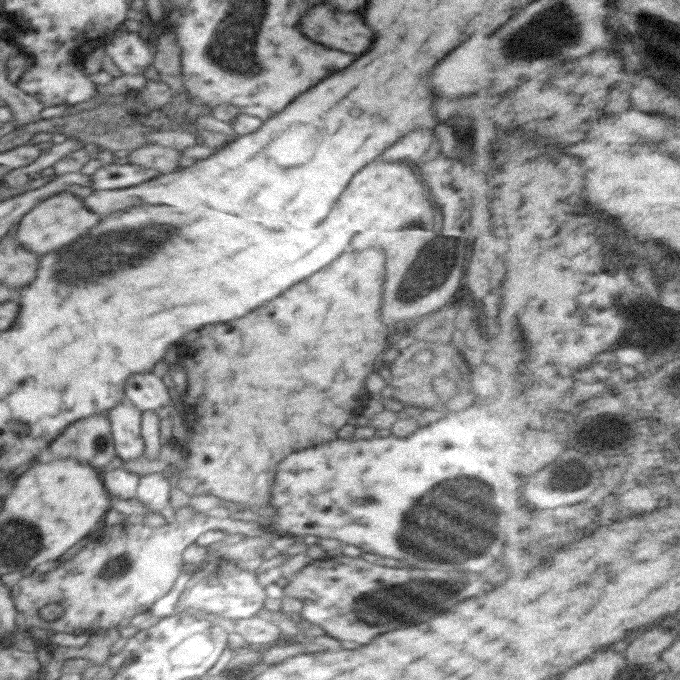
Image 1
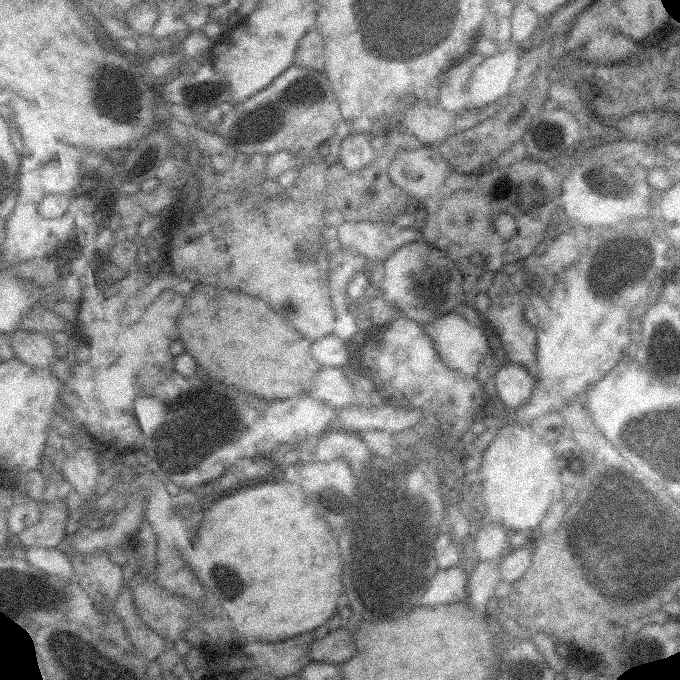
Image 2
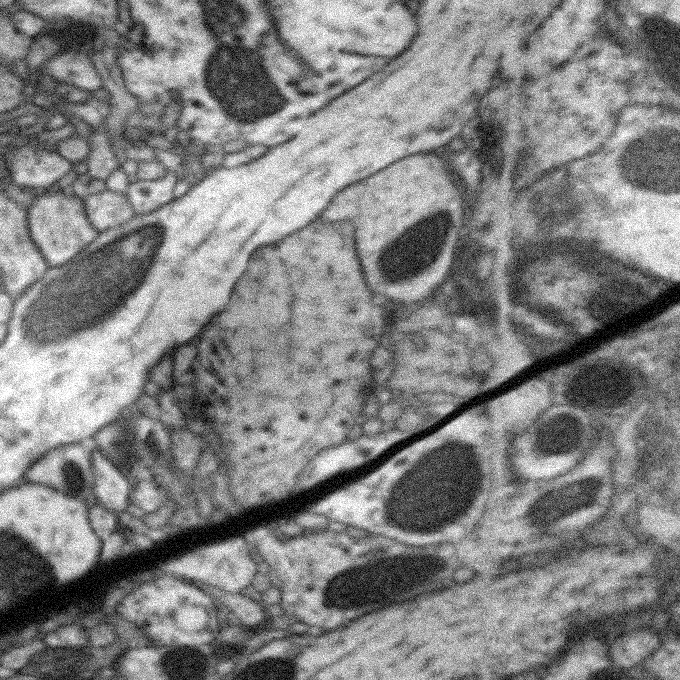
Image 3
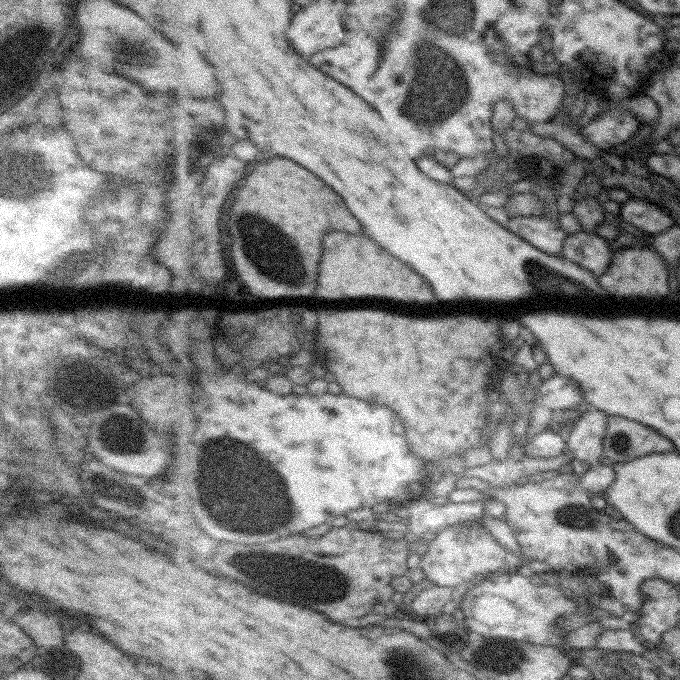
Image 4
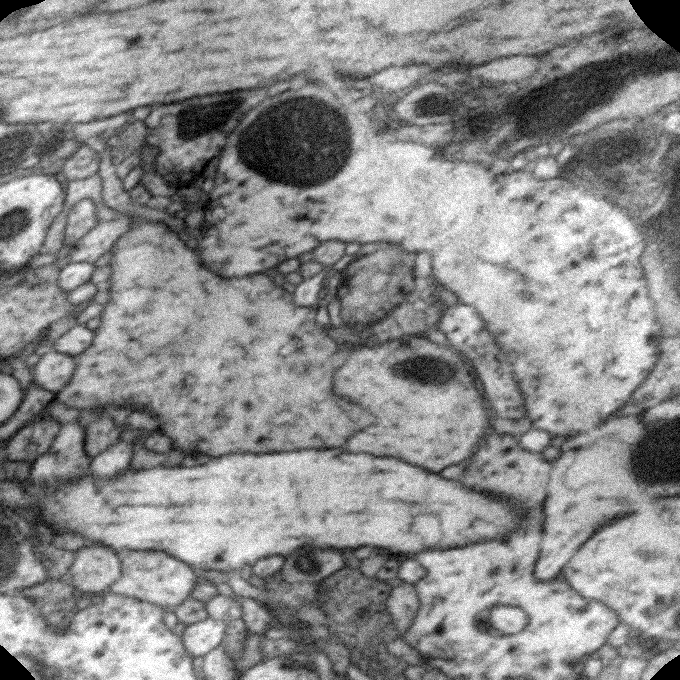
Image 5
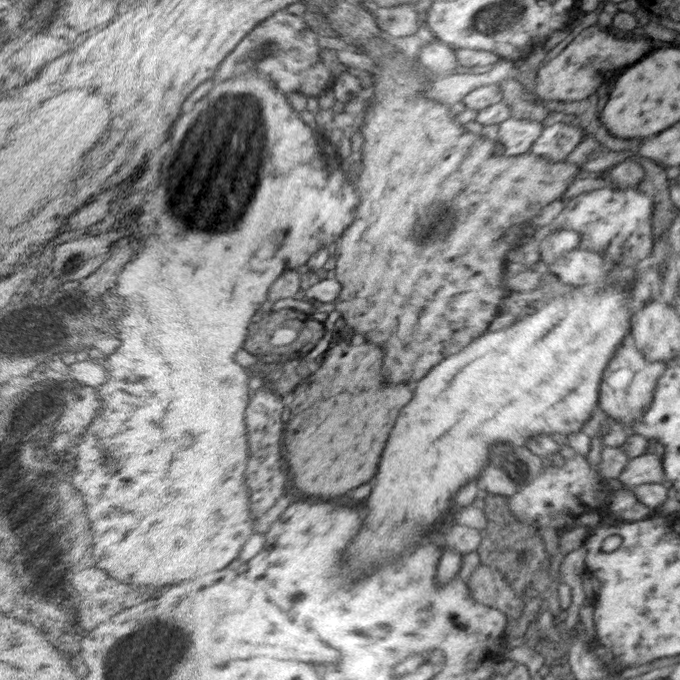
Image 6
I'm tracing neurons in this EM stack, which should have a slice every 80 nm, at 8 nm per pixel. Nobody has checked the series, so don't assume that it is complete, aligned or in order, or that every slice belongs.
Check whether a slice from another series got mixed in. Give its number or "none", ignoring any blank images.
2

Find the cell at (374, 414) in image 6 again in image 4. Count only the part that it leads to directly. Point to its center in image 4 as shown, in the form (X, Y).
(279, 212)

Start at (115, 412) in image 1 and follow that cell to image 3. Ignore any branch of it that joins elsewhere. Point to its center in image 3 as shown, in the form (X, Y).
(112, 487)

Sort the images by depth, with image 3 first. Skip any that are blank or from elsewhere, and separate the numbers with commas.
3, 4, 1, 5, 6

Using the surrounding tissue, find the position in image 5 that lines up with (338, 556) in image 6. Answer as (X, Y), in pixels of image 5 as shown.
(483, 504)

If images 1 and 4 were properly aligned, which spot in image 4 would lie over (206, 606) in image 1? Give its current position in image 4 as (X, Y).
(480, 566)

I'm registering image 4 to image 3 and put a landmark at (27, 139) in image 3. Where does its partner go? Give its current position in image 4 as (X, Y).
(659, 183)

